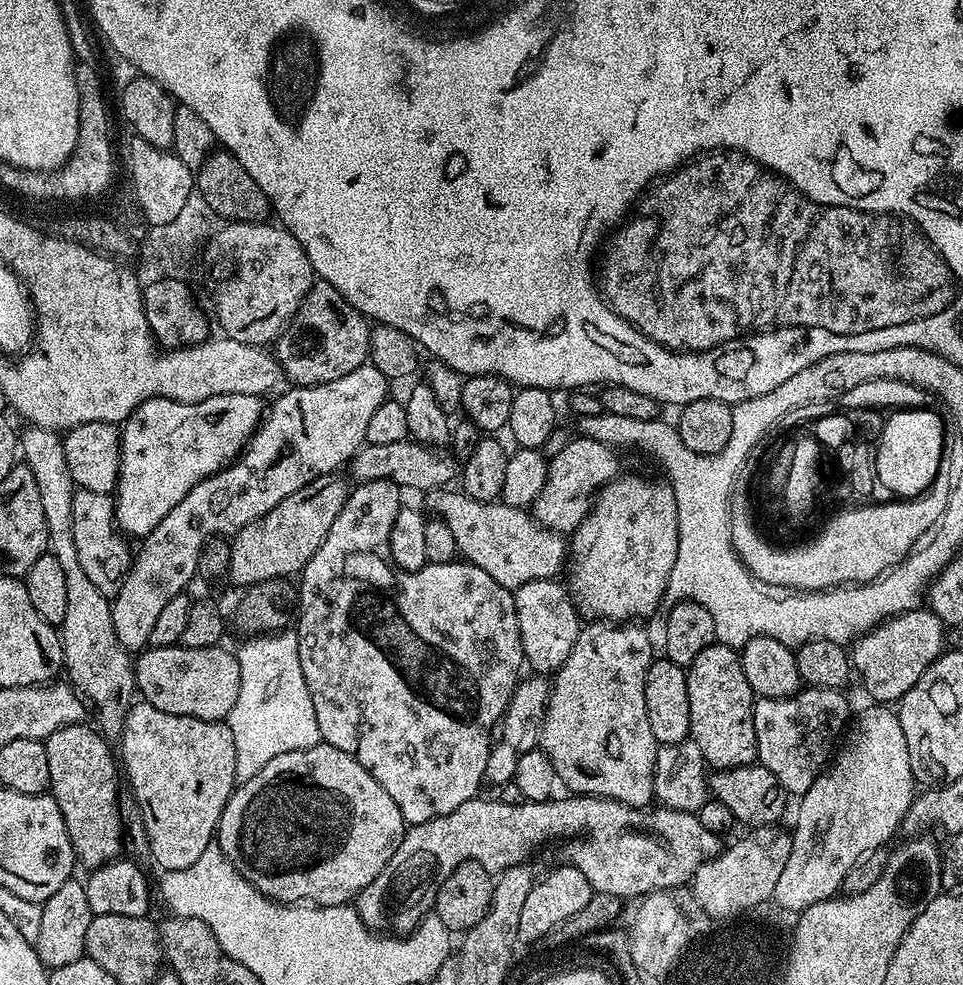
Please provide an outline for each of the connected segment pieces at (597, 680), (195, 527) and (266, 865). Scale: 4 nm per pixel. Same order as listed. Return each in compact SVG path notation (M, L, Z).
M588 622L581 627L580 633L578 634L578 642L574 642L574 650L570 650L570 658L566 658L566 662L562 662L562 666L556 669L554 673L554 679L556 679L556 681L554 679L551 681L550 691L548 694L548 709L546 710L544 721L540 727L539 743L539 747L546 753L546 755L548 755L550 762L554 766L557 781L559 781L563 787L565 784L565 786L568 787L567 791L569 793L579 794L582 796L605 796L607 800L617 800L618 802L622 802L631 808L646 808L653 803L654 797L652 795L652 791L654 790L654 762L656 761L656 750L658 747L656 739L654 738L654 730L650 730L650 714L646 714L646 674L652 665L654 653L652 653L652 640L648 637L647 630L639 628L640 626L641 625L636 622Z
M365 362L361 368L350 370L350 374L342 374L342 378L334 378L329 384L310 384L307 386L289 387L289 392L284 392L267 409L266 415L261 419L260 427L248 440L248 445L243 452L228 465L221 468L212 476L207 476L178 506L154 526L149 536L143 537L144 544L135 553L132 566L124 576L118 594L111 597L112 617L114 618L114 634L118 634L118 642L129 654L139 653L149 647L148 639L154 634L154 626L166 602L170 598L181 595L191 580L196 576L196 567L200 551L204 549L209 538L231 538L258 518L262 518L282 498L290 498L294 490L302 490L319 476L333 475L340 467L347 465L356 455L366 441L366 425L374 410L382 406L382 402L389 399L390 382L370 362Z
M321 742L302 750L290 750L286 754L278 754L278 758L270 758L270 762L266 762L266 766L262 766L262 770L254 774L254 778L243 781L233 791L222 810L214 840L220 853L237 868L242 878L246 878L246 882L253 884L263 896L269 896L271 900L285 906L300 906L307 902L309 905L325 908L355 901L356 895L366 886L370 886L370 882L374 882L378 874L382 874L382 866L386 866L394 850L398 850L405 831L406 825L402 818L402 810L394 806L390 794L386 794L386 790L382 790L382 786L378 786L378 782L374 782L372 775L362 770L362 766L358 766L358 762L350 758L350 754L342 754L342 750Z

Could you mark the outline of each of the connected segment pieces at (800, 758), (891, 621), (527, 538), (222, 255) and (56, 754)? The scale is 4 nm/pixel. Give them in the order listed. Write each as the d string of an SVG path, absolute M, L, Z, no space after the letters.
M804 686L793 696L756 700L756 760L766 766L766 770L770 770L778 782L782 782L789 794L803 794L810 790L810 786L829 767L834 749L850 720L848 700L844 695L843 691L834 688Z
M927 607L901 612L856 637L850 648L855 675L876 702L898 702L946 648L946 625Z
M433 490L427 493L427 511L450 526L457 553L467 563L478 566L478 570L486 570L494 582L506 589L515 590L526 582L551 580L565 571L570 551L565 537L539 524L531 511L503 502L475 500L462 490L448 491L452 490Z
M228 222L220 226L224 228L216 228L206 240L208 249L205 250L204 256L212 267L212 280L216 283L214 320L215 323L216 320L220 323L220 328L224 331L221 333L234 342L257 346L271 345L283 332L314 283L310 258L306 258L306 250L298 246L298 238L294 238L283 226L268 223Z
M88 722L54 730L44 741L50 765L50 795L55 798L58 810L62 810L62 822L66 822L66 834L70 834L77 861L88 870L117 859L121 855L120 847L126 844L120 796L122 776L113 747L111 750L107 743L109 741Z

